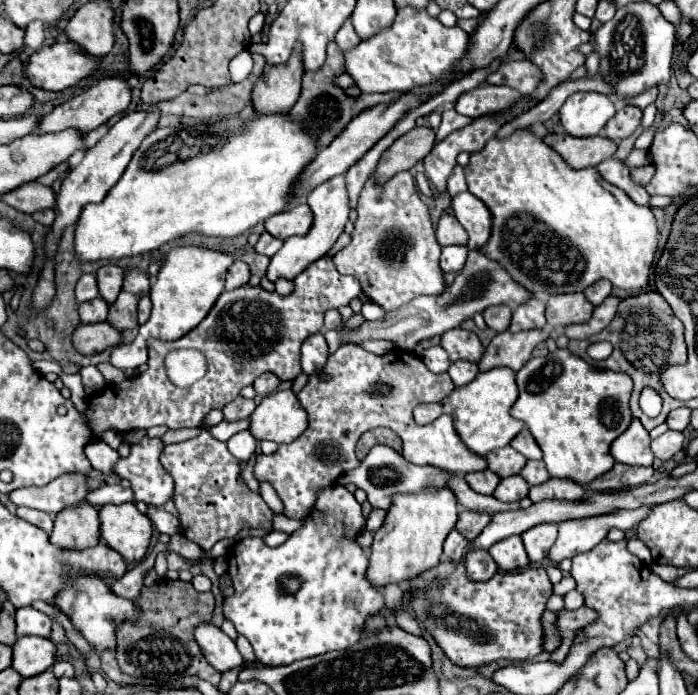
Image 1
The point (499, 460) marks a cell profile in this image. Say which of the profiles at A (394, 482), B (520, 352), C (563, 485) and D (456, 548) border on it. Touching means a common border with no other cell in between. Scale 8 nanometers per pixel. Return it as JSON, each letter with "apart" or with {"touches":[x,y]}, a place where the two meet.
{"A":"apart","B":"apart","C":"apart","D":"apart"}

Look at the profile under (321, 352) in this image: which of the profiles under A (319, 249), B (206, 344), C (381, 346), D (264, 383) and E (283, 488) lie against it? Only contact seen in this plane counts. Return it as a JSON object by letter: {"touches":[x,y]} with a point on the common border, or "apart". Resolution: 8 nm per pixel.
{"A":"apart","B":{"touches":[302,345]},"C":"apart","D":"apart","E":{"touches":[321,368]}}

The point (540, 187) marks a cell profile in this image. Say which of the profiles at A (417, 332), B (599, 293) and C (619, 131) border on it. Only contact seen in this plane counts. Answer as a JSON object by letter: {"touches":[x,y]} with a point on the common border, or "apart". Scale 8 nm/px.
{"A":{"touches":[507,271]},"B":{"touches":[598,281]},"C":"apart"}

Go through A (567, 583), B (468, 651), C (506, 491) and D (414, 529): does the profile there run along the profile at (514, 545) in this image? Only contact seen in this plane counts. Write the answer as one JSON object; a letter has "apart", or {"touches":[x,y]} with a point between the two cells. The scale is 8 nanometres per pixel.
{"A":"apart","B":{"touches":[513,570]},"C":"apart","D":"apart"}

